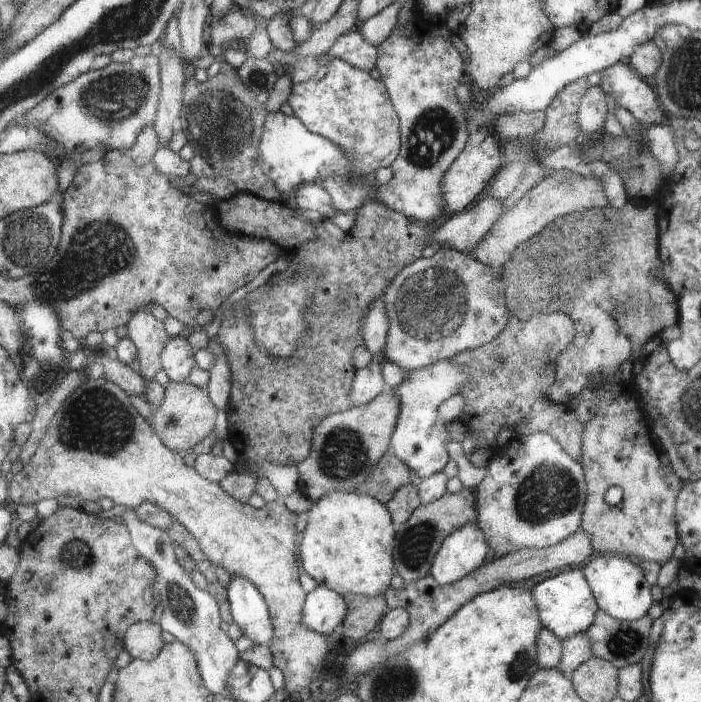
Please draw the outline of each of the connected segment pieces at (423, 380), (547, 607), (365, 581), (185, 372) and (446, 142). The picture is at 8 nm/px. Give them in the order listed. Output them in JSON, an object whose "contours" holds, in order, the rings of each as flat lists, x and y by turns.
{"contours":[[[454,358,440,360,424,369,407,371,406,379,391,388,400,399,401,408,389,452,406,463,406,466,411,466,420,478,428,478,434,472,440,473,450,460,446,452,446,442,452,436,448,434,448,428,444,424,450,425,452,422,438,418,438,406,450,396,460,393,461,388,469,381,466,370,453,360]],[[572,567,552,578,546,578,543,582,535,584,531,590,541,623,559,639,586,633,596,620,597,610,600,607,597,605,597,599,594,598,584,570,580,567]],[[334,491,320,496,307,513,308,522,300,535,302,568,316,580,319,587,329,588,341,595,348,593,374,597,390,584,395,575,392,560,394,526,385,504,370,495]],[[186,333,172,338,162,355,164,369,172,381,190,383,190,374,194,374,194,366,198,366,195,352]],[[397,24,390,38,377,48,375,67,380,71,380,80,385,83,393,106,400,115,400,154,390,165,393,172,392,179,378,187,377,198,392,210,405,214,406,218,415,218,431,224,442,216,442,210,444,210,442,206,444,206,445,195,441,189,442,177,467,145,468,120,456,98,458,76,462,76,464,64,462,64,460,52,450,42,446,42,446,39,442,39,437,31,426,36,417,35,406,37,405,29]]]}

